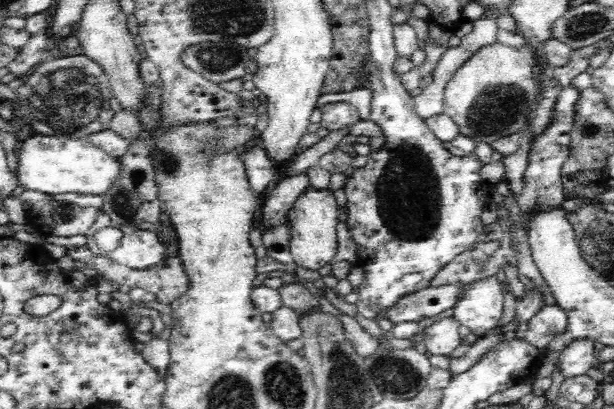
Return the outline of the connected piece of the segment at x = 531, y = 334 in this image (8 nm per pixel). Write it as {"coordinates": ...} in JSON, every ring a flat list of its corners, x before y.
{"coordinates":[[544,305,528,321,525,341,536,349,544,350,567,325,567,314,556,305]]}

